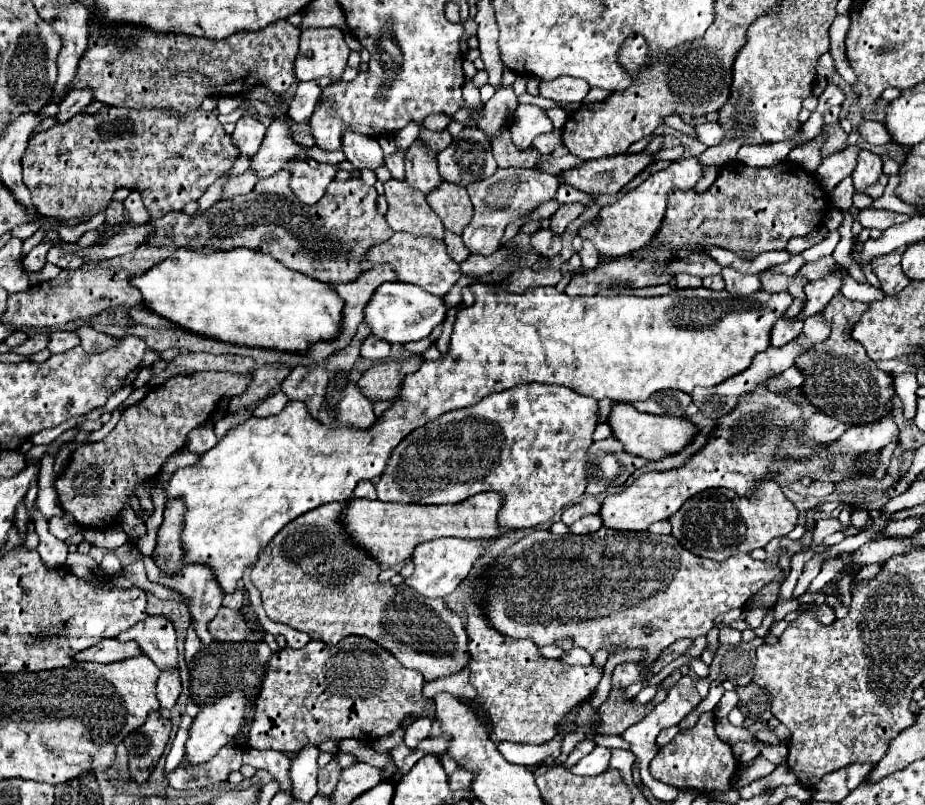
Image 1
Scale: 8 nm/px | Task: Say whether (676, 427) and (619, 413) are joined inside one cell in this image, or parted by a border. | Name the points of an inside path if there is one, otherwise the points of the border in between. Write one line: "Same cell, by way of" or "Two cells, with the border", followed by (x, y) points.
Same cell, by way of (648, 430)

